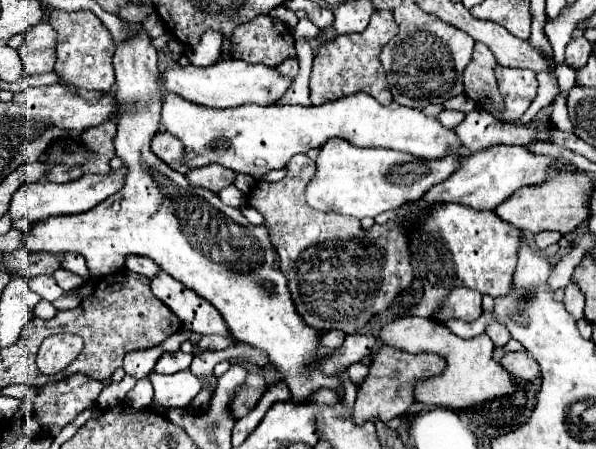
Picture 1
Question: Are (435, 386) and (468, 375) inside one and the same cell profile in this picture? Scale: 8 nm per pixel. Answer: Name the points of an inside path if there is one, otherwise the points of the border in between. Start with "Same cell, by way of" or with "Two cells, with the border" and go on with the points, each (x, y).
Same cell, by way of (451, 379)

